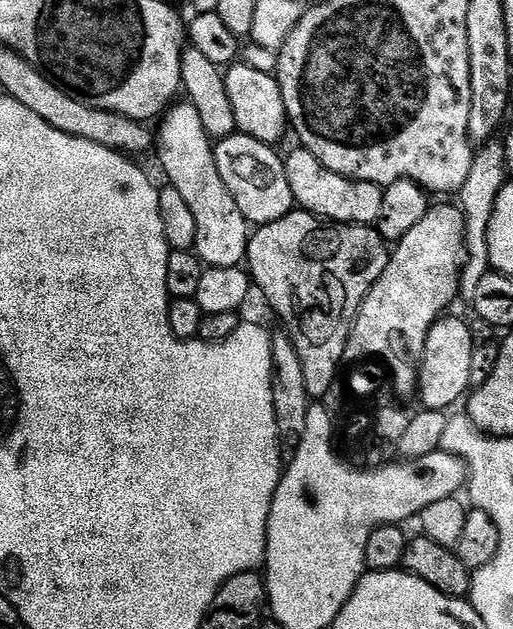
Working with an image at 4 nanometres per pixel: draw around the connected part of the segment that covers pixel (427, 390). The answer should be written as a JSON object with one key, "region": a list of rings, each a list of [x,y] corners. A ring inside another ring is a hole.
{"region":[[[443,315],[432,326],[422,351],[418,370],[418,395],[423,409],[431,408],[437,412],[446,412],[471,391],[468,373],[472,370],[472,354],[476,347],[476,339],[470,328],[458,316]]]}

